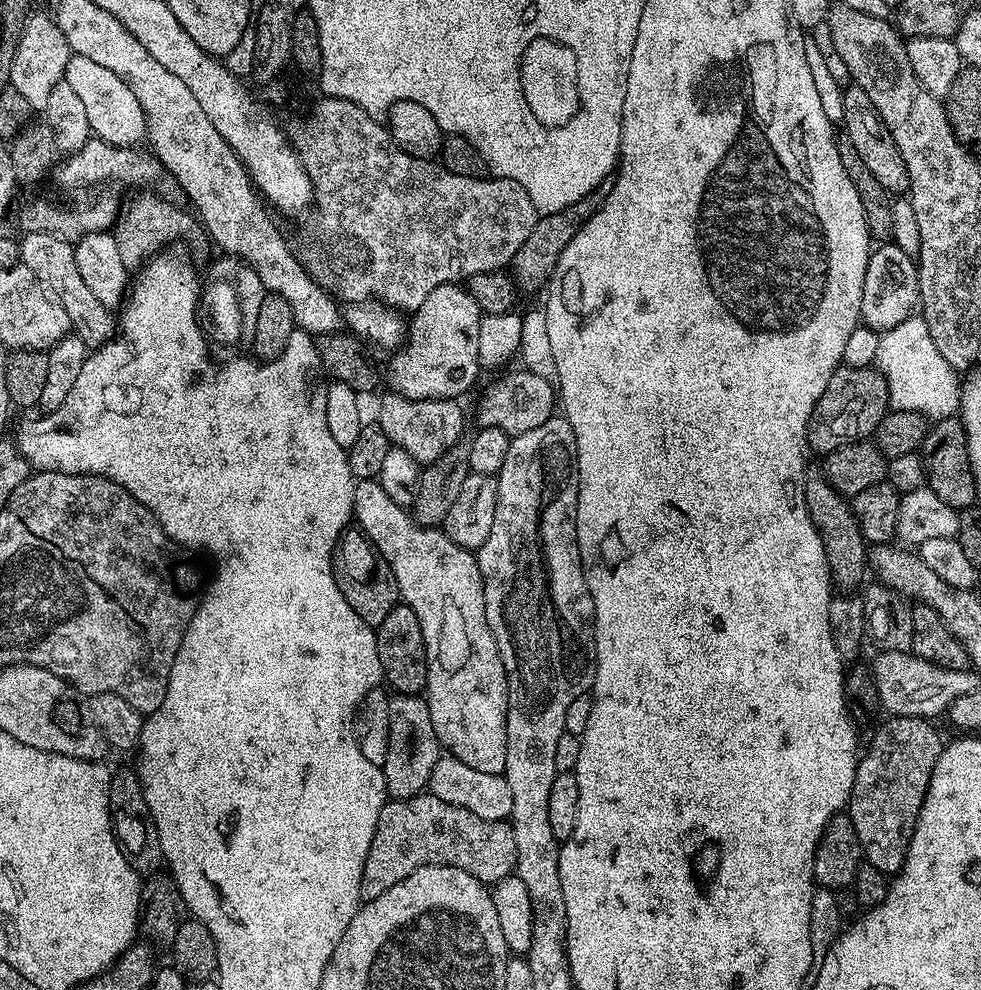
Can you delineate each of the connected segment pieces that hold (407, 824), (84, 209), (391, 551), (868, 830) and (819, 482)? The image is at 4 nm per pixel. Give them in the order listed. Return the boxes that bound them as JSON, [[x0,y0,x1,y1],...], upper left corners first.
[[361,794,516,902],[14,138,157,244],[352,482,508,774],[846,715,942,874],[804,470,866,590]]

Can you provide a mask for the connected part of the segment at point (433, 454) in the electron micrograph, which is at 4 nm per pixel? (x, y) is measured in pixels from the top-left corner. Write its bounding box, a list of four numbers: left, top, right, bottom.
[378,390,464,464]

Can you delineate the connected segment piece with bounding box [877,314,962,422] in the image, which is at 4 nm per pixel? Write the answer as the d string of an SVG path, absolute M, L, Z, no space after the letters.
M913 314L908 319L898 322L890 331L883 333L880 344L886 348L886 352L877 352L886 356L896 356L896 370L902 370L904 364L906 376L894 378L888 384L888 402L895 410L910 410L922 414L929 421L944 420L948 416L955 416L960 411L960 389L962 387L961 377L952 369L950 362L942 358L938 352L938 346L934 346L934 338L930 338L928 323L924 321L923 315Z

